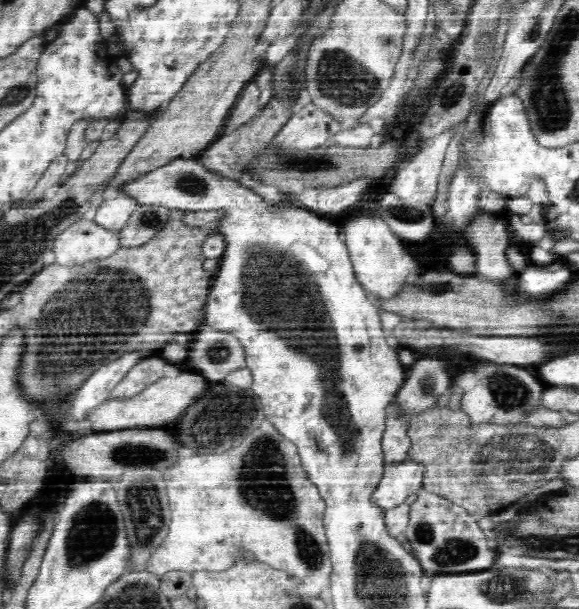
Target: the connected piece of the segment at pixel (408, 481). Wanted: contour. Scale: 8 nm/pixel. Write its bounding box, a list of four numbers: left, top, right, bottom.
[372,459,424,512]

